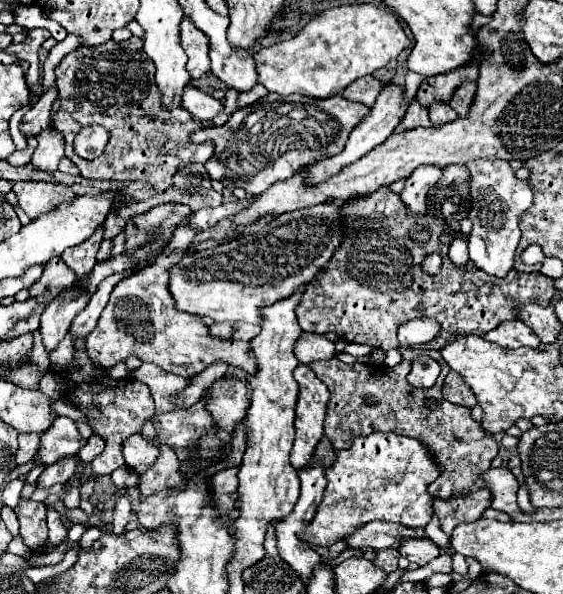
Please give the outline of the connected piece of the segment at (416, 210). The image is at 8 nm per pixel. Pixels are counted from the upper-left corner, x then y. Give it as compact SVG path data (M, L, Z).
M422 165L412 173L412 177L406 179L406 187L400 193L400 197L408 205L410 213L414 215L426 213L426 193L430 191L430 187L438 183L438 179L442 177L442 169L444 167L440 165Z

